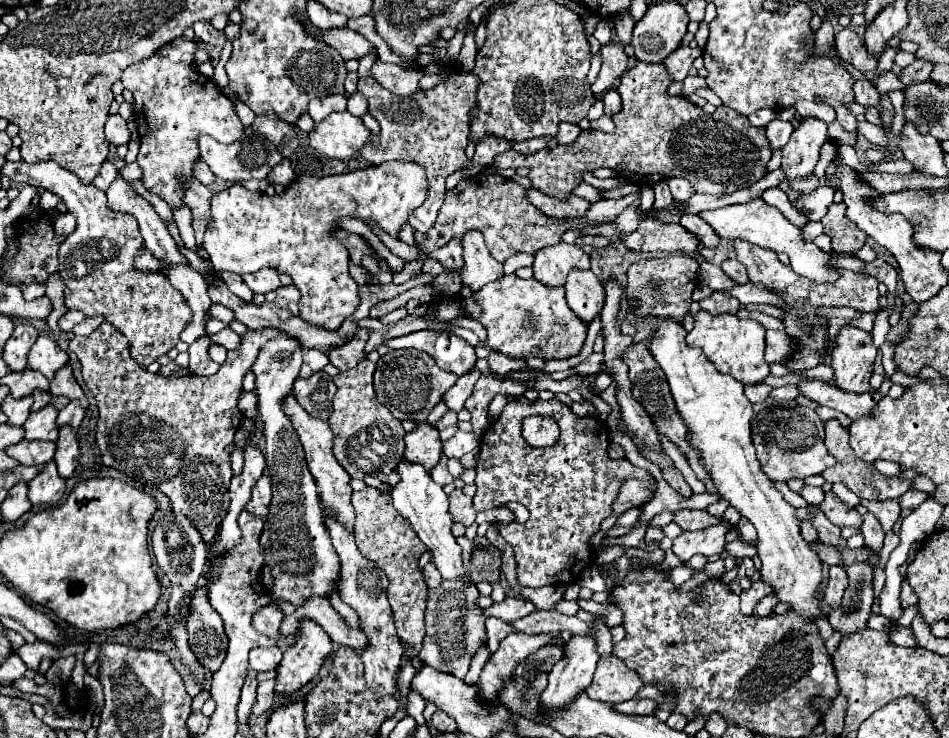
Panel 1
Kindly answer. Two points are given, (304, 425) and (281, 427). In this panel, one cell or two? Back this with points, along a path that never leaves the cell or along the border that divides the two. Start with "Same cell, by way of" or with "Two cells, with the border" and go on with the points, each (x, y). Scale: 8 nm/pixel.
Two cells, with the border (292, 390), (282, 404), (282, 410), (290, 418), (301, 440), (306, 462), (317, 484), (318, 494), (322, 503)

